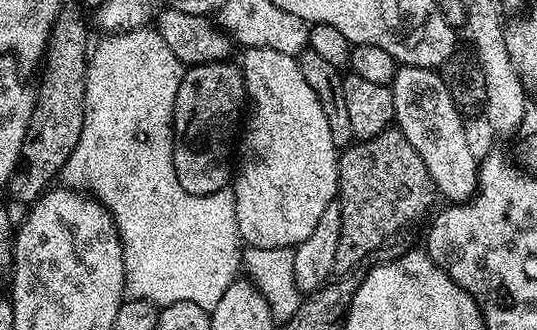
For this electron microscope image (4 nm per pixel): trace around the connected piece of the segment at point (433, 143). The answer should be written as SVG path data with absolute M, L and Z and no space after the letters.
M414 65L399 66L390 82L390 88L394 95L395 126L426 164L437 192L443 198L445 196L446 201L450 203L460 204L468 201L476 193L480 161L470 145L462 123L463 116L457 110L443 76L437 70L418 68Z

